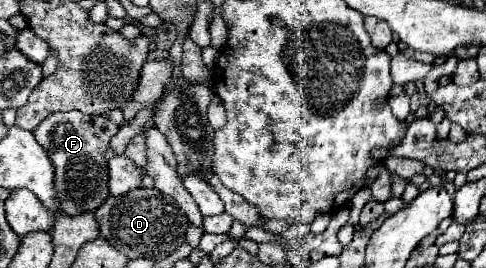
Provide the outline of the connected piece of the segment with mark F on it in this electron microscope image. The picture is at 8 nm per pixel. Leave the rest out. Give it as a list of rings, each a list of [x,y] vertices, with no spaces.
[[[79,110],[53,112],[39,128],[35,128],[35,140],[45,148],[55,166],[55,188],[61,202],[63,214],[81,214],[87,210],[97,210],[107,192],[107,160],[103,152],[109,148],[111,136],[119,130],[115,122],[107,116],[89,116]]]

